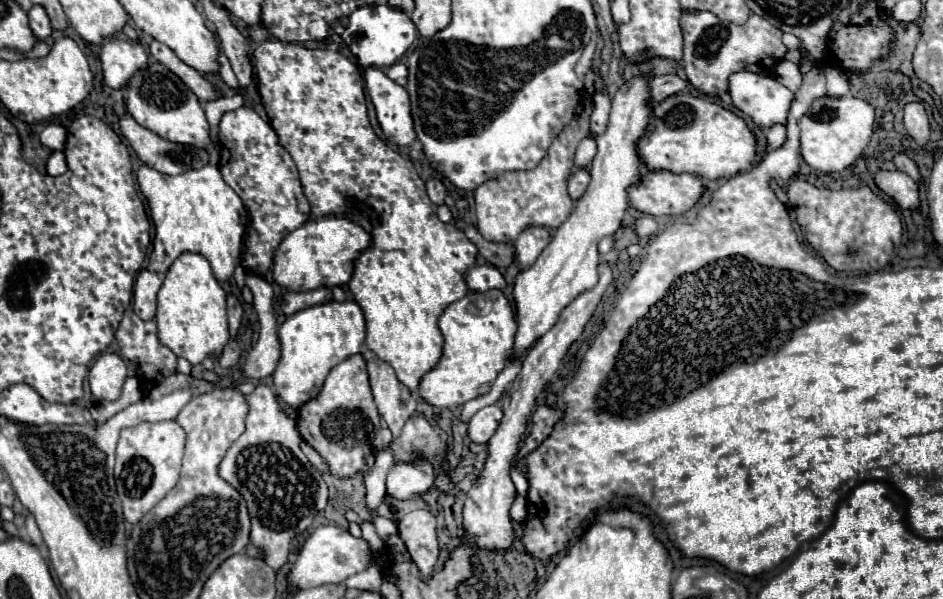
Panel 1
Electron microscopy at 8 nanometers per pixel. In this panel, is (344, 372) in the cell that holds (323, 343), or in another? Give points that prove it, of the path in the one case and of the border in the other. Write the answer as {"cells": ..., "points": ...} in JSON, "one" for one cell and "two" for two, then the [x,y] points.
{"cells":"two","points":[[296,416],[298,410],[306,402],[316,398],[328,374],[340,362],[344,362],[344,360],[354,356],[354,354],[361,353]]}

